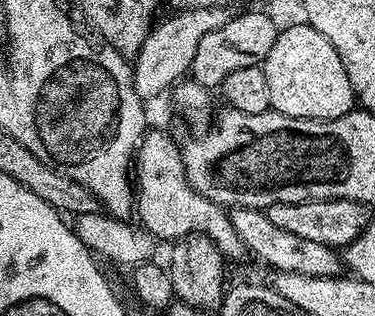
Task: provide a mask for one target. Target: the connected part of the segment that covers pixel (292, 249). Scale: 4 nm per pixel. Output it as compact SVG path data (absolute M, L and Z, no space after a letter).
M232 208L229 209L228 219L243 249L263 260L274 272L291 272L305 276L338 276L343 271L344 265L337 251L330 249L327 244L308 242L308 238L300 238L296 234L291 234L289 230L280 230L280 226L268 222L263 209Z

